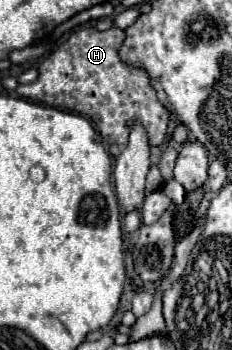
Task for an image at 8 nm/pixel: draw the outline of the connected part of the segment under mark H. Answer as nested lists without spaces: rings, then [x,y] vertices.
[[[78,29],[70,35],[66,43],[62,43],[40,63],[38,79],[30,85],[18,85],[16,91],[30,101],[88,117],[106,143],[116,143],[124,147],[130,123],[132,119],[138,119],[148,131],[150,145],[160,145],[166,137],[170,111],[158,101],[146,69],[126,65],[120,59],[118,49],[122,41],[122,29]]]

